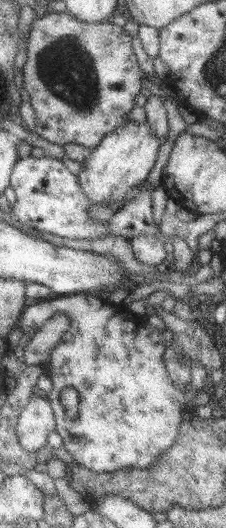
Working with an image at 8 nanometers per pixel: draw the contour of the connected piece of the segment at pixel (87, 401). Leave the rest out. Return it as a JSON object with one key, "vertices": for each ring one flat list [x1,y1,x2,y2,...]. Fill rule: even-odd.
{"vertices":[[90,292,73,293,45,300,33,301,22,310,17,325,22,333,32,337,47,319,56,313,68,316,68,327,61,333,57,342,49,351,47,360,42,363,44,372,49,376,52,389,46,400,54,415,55,432,62,438,62,446,74,458,74,462,93,473,113,473,120,469,145,469,152,466,159,456,177,439,180,422,186,410,184,406,198,392,207,390,208,373,199,361,190,358,190,383,183,389,174,389,168,374,164,371,162,353,172,342,173,333,164,326,157,329,144,321,138,314,130,313,122,305,116,306],[71,387,78,394,78,415,70,419,60,404,59,397,63,389]]}

